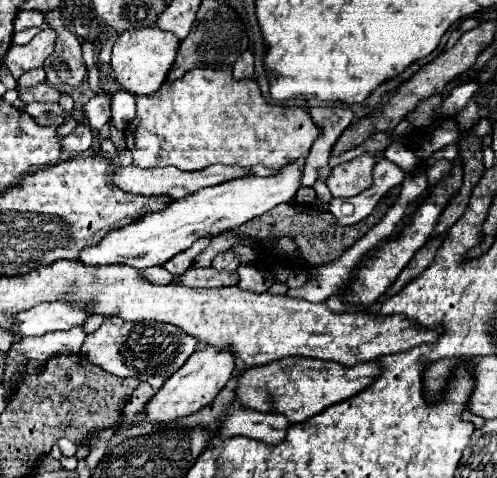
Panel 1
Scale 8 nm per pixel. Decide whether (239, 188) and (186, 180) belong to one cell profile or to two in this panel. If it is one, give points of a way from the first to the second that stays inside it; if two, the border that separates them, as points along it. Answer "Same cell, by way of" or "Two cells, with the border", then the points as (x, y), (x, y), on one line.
Two cells, with the border (179, 199), (190, 196), (192, 193), (197, 193), (200, 189), (206, 187), (221, 185), (226, 181), (233, 181), (234, 179), (253, 175)

